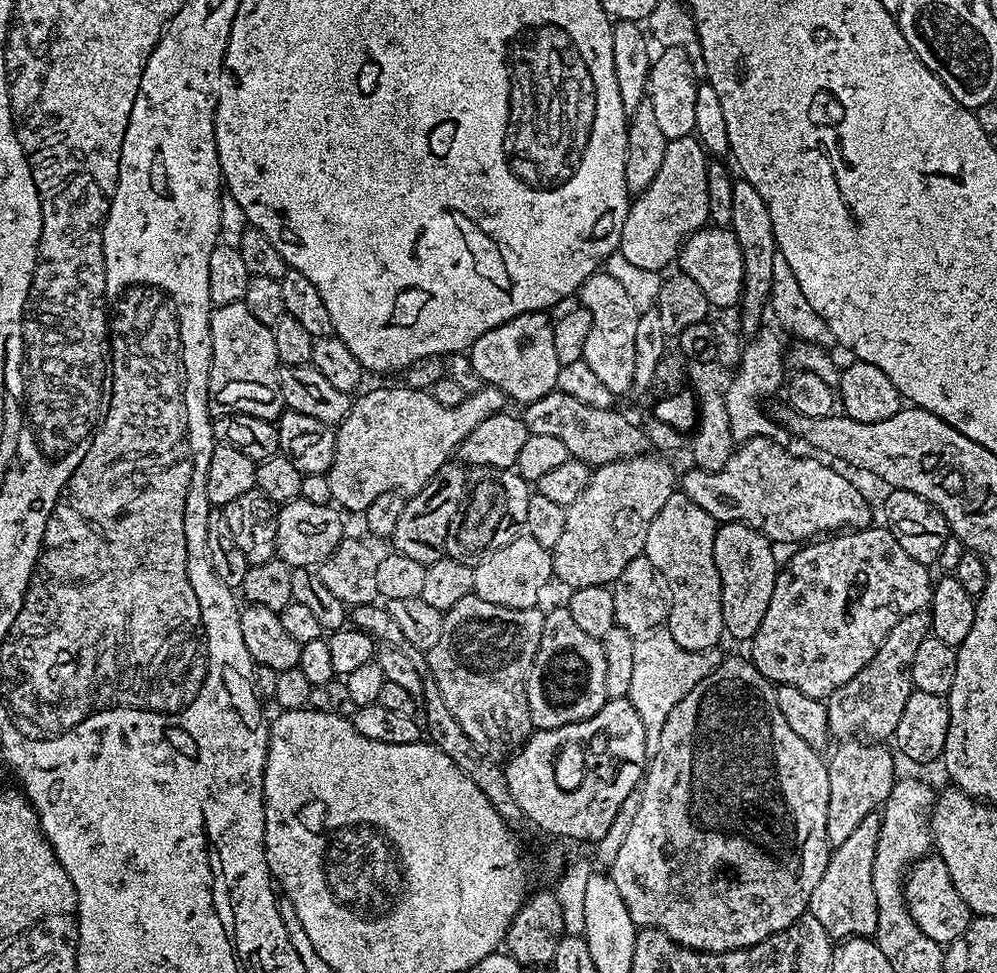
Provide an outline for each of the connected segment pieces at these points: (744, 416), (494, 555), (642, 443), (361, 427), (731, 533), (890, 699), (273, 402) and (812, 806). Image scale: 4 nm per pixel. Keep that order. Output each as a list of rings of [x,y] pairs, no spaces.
[[[764,328],[756,332],[748,341],[741,351],[740,363],[735,369],[736,376],[729,382],[726,390],[724,389],[730,434],[733,443],[737,445],[742,445],[755,437],[771,439],[777,435],[776,422],[762,412],[759,400],[772,395],[779,387],[781,389],[786,380],[786,375],[784,376],[786,348],[783,348],[779,336]]]
[[[521,534],[515,536],[506,546],[494,550],[486,558],[479,560],[473,567],[472,573],[474,574],[473,593],[478,598],[482,598],[482,602],[494,602],[494,606],[506,606],[507,608],[534,608],[541,603],[540,595],[543,594],[548,580],[553,579],[552,553],[549,549],[538,546],[534,538]]]
[[[556,389],[525,405],[520,417],[530,434],[553,435],[565,443],[569,455],[597,468],[616,460],[643,455],[650,446],[641,425],[636,425],[616,408],[600,409]]]
[[[483,386],[477,393],[465,395],[458,406],[442,406],[442,402],[432,397],[431,391],[422,388],[399,387],[361,391],[352,401],[350,414],[335,429],[334,462],[326,475],[330,482],[333,501],[341,509],[349,508],[356,514],[363,514],[370,506],[370,502],[378,498],[378,494],[387,492],[411,494],[422,490],[422,486],[426,486],[426,482],[430,482],[430,478],[434,478],[434,474],[438,474],[438,470],[453,459],[466,434],[470,434],[474,426],[486,422],[486,418],[503,412],[506,408],[504,392],[487,386]]]
[[[720,524],[714,538],[714,566],[718,566],[720,585],[722,586],[722,622],[725,633],[736,640],[751,641],[758,634],[758,626],[762,626],[762,618],[766,618],[766,610],[770,607],[770,597],[776,585],[776,552],[773,541],[766,539],[758,530],[745,524]]]
[[[927,611],[906,614],[906,618],[902,618],[902,622],[898,622],[890,634],[886,634],[882,646],[878,646],[878,654],[874,654],[874,658],[870,658],[870,662],[866,662],[866,666],[862,666],[862,670],[858,670],[858,674],[846,682],[846,686],[838,686],[838,690],[826,697],[828,730],[833,737],[873,736],[876,739],[873,741],[884,742],[894,736],[906,700],[913,691],[914,653],[929,635],[930,616]]]
[[[243,302],[221,304],[212,310],[210,342],[212,361],[208,402],[211,411],[216,414],[241,412],[254,414],[254,418],[279,421],[285,406],[278,371],[280,359],[278,350],[274,350],[274,334],[271,327],[258,322],[258,318],[250,314]]]
[[[732,656],[721,659],[717,666],[666,718],[660,731],[658,746],[647,761],[642,783],[638,791],[638,814],[634,814],[634,822],[630,822],[630,830],[626,830],[626,839],[618,849],[614,862],[610,865],[610,875],[614,886],[618,886],[618,894],[622,894],[622,902],[630,910],[630,918],[640,928],[657,928],[670,937],[675,944],[683,948],[693,948],[695,952],[733,952],[739,948],[749,948],[790,926],[794,921],[808,912],[810,894],[814,894],[814,886],[818,886],[822,873],[826,871],[826,862],[830,855],[830,845],[826,834],[826,806],[830,802],[830,782],[828,781],[828,765],[825,757],[810,747],[782,718],[782,710],[778,710],[776,689],[771,680],[767,680],[755,668],[751,659]]]

